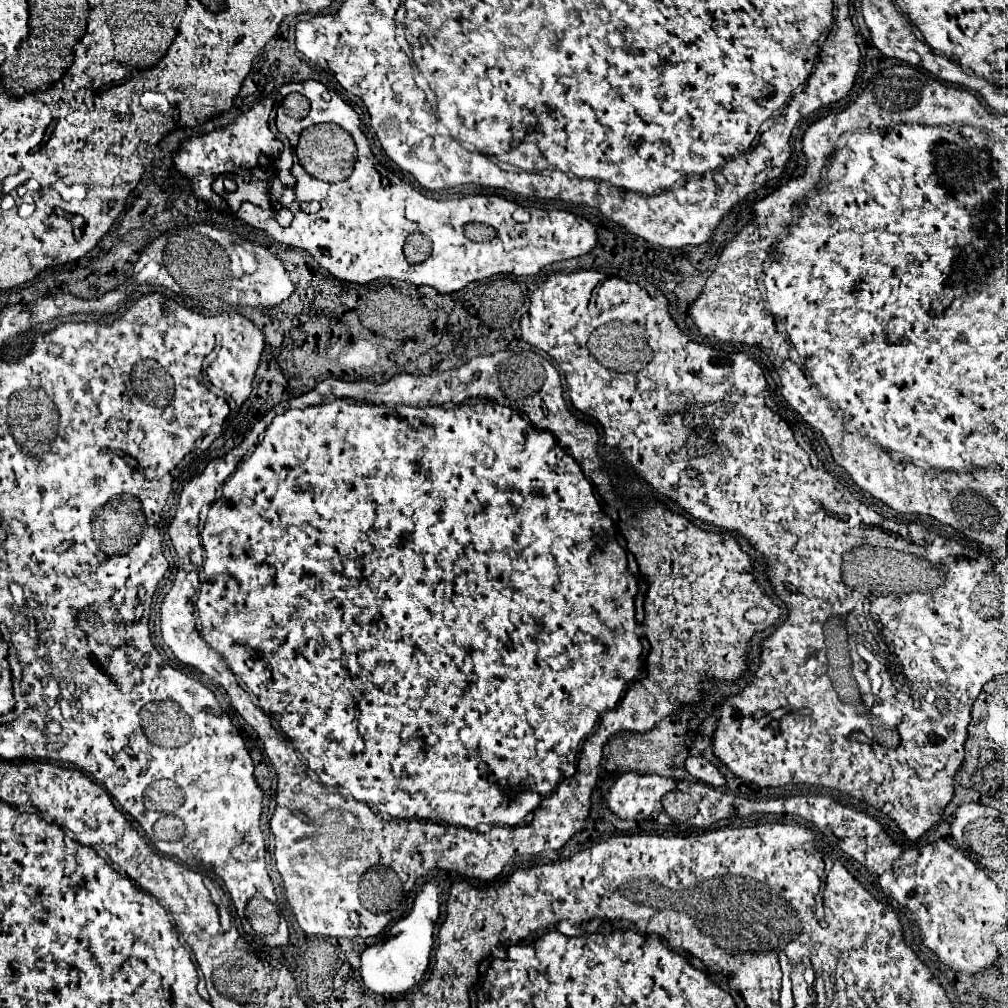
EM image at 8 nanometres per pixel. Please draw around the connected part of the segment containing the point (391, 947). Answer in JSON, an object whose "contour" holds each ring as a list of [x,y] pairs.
{"contour":[[[428,882],[418,894],[416,894],[416,900],[414,900],[414,906],[412,906],[412,912],[398,920],[390,932],[388,932],[388,940],[382,942],[382,944],[374,944],[374,946],[368,946],[360,960],[360,976],[362,976],[362,982],[368,990],[376,992],[376,994],[388,994],[388,996],[398,996],[398,994],[404,994],[408,992],[410,988],[414,988],[426,968],[428,968],[428,960],[430,960],[430,950],[432,950],[432,934],[434,934],[434,926],[436,926],[436,920],[440,916],[440,902],[438,902],[438,886],[436,882]]]}

